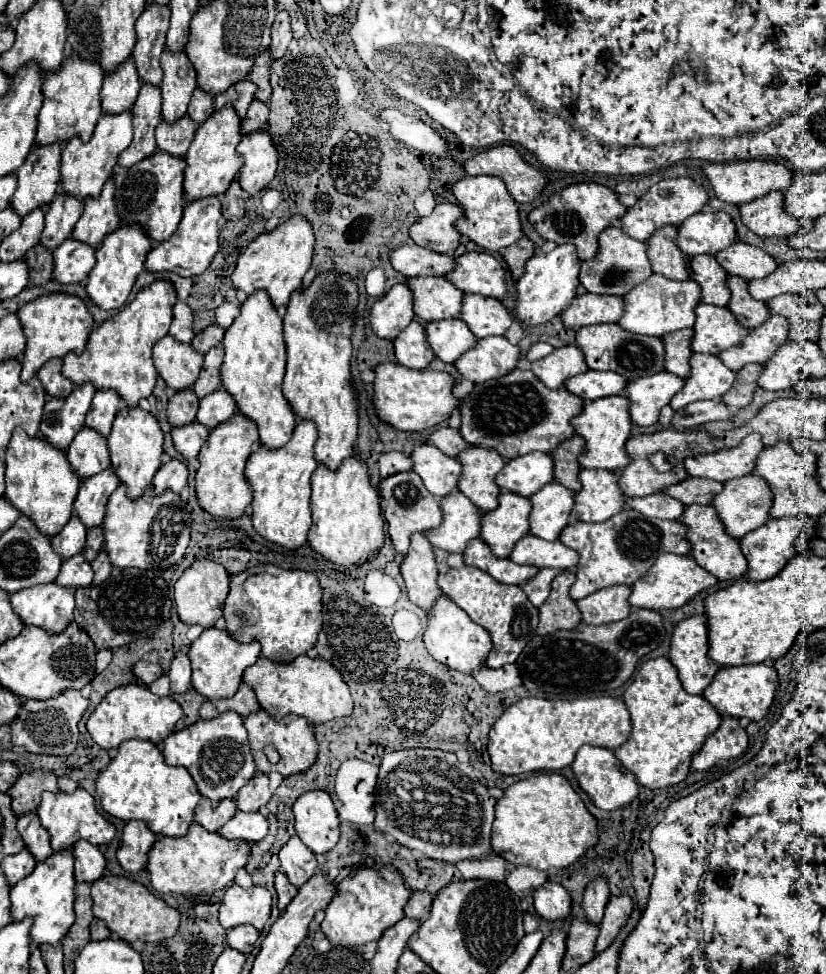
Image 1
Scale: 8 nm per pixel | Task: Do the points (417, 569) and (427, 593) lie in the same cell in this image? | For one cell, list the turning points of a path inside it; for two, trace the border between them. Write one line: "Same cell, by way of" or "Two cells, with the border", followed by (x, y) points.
Same cell, by way of (419, 582)

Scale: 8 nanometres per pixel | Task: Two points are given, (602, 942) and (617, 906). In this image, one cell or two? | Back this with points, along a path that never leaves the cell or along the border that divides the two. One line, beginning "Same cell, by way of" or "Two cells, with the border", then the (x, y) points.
Same cell, by way of (607, 924)

